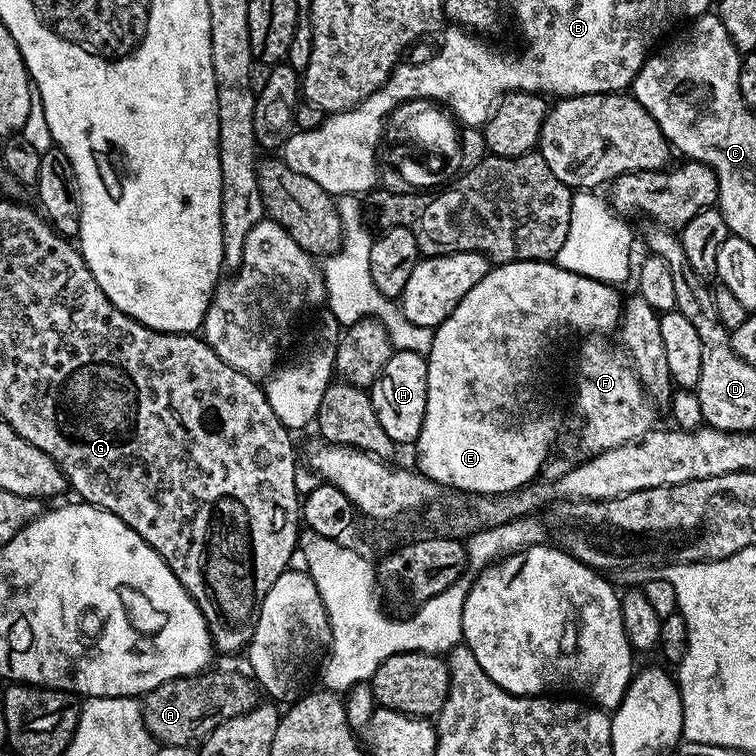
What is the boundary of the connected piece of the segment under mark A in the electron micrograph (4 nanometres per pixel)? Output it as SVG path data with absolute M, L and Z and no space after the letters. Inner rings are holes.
M205 670L194 676L179 676L144 694L141 701L143 722L159 745L196 748L222 722L246 714L258 703L258 688L247 675L240 672Z

